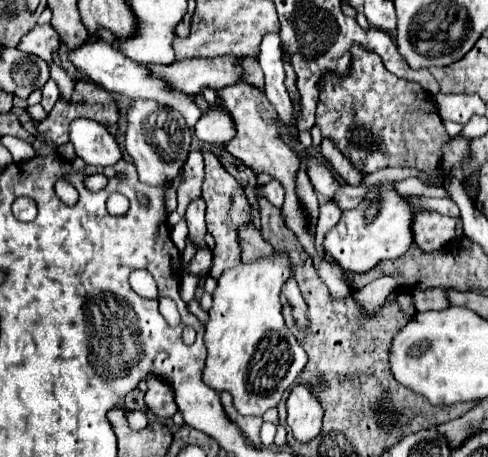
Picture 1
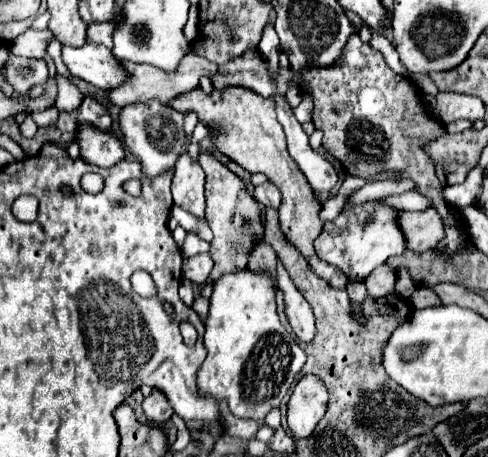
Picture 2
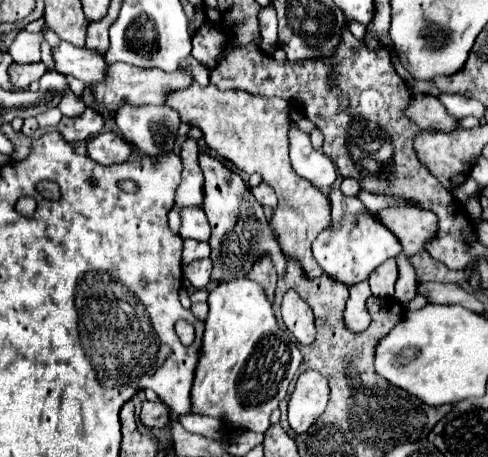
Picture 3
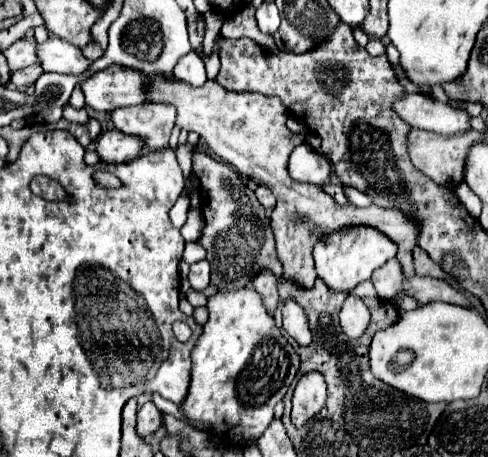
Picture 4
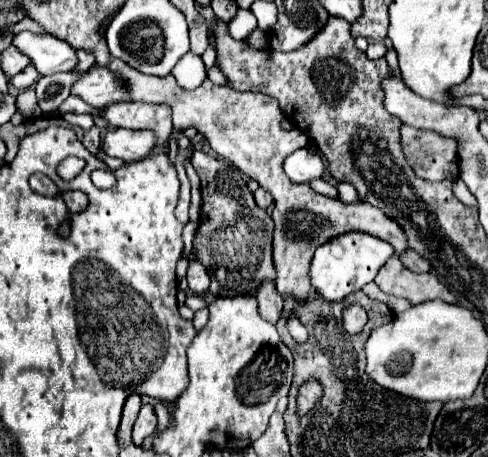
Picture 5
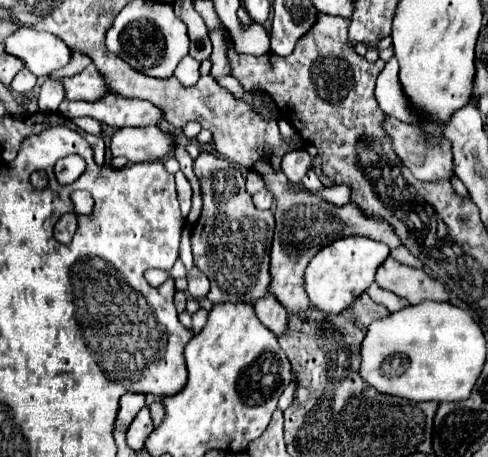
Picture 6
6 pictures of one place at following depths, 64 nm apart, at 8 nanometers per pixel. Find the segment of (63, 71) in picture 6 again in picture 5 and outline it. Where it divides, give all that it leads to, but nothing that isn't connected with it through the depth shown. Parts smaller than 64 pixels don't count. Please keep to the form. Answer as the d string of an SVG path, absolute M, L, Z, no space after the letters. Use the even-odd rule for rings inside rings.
M78 52L76 58L78 58L78 64L72 72L86 72L90 66L94 66L94 56L90 52Z

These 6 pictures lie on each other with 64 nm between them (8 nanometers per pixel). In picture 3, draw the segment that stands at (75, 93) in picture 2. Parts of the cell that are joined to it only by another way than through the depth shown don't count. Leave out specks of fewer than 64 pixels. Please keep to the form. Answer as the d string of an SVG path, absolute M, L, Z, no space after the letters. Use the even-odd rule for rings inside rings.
M68 90L68 96L64 96L64 100L60 102L58 108L68 118L78 118L78 116L84 114L84 102L82 102L82 98L76 98L72 94L72 90Z

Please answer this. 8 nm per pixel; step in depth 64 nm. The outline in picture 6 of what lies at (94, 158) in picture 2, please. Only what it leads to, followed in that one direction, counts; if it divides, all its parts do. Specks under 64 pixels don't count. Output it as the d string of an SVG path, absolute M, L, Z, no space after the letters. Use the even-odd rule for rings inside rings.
M120 128L110 140L112 156L124 156L132 164L162 160L176 146L174 134L158 128Z

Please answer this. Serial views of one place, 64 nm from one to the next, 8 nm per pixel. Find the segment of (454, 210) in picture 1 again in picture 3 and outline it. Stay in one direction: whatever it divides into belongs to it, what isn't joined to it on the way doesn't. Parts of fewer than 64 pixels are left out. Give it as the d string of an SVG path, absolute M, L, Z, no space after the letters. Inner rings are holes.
M360 190L360 192L356 194L356 198L358 198L366 208L370 208L370 210L386 208L386 206L396 206L396 204L404 204L402 200L392 200L390 196L374 196L374 194L366 192L366 190Z

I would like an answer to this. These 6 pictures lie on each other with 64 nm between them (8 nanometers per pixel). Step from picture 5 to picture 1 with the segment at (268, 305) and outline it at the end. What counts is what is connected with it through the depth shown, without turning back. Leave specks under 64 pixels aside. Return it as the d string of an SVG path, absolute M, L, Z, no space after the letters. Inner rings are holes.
M252 224L240 228L240 246L242 246L242 262L256 262L260 258L268 258L274 254L274 248L264 242L260 230Z

